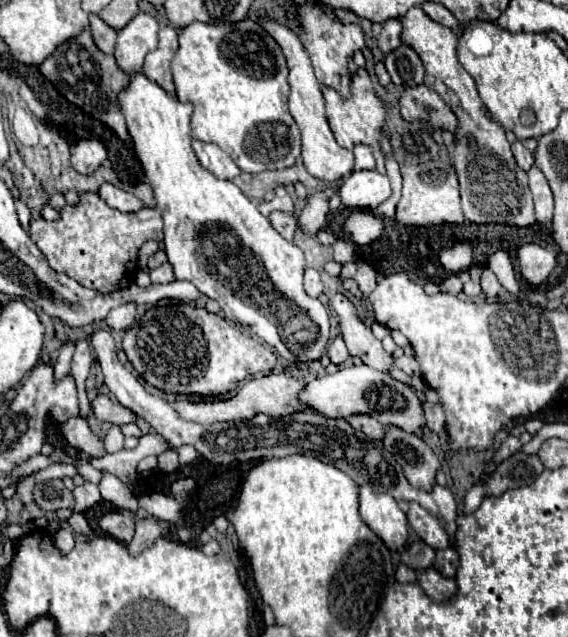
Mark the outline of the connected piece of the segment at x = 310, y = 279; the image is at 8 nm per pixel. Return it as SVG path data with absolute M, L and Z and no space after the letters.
M307 268L305 270L305 292L309 294L309 296L321 296L321 292L323 292L323 282L321 282L321 276L319 276L319 272L317 270L313 270L313 268Z

